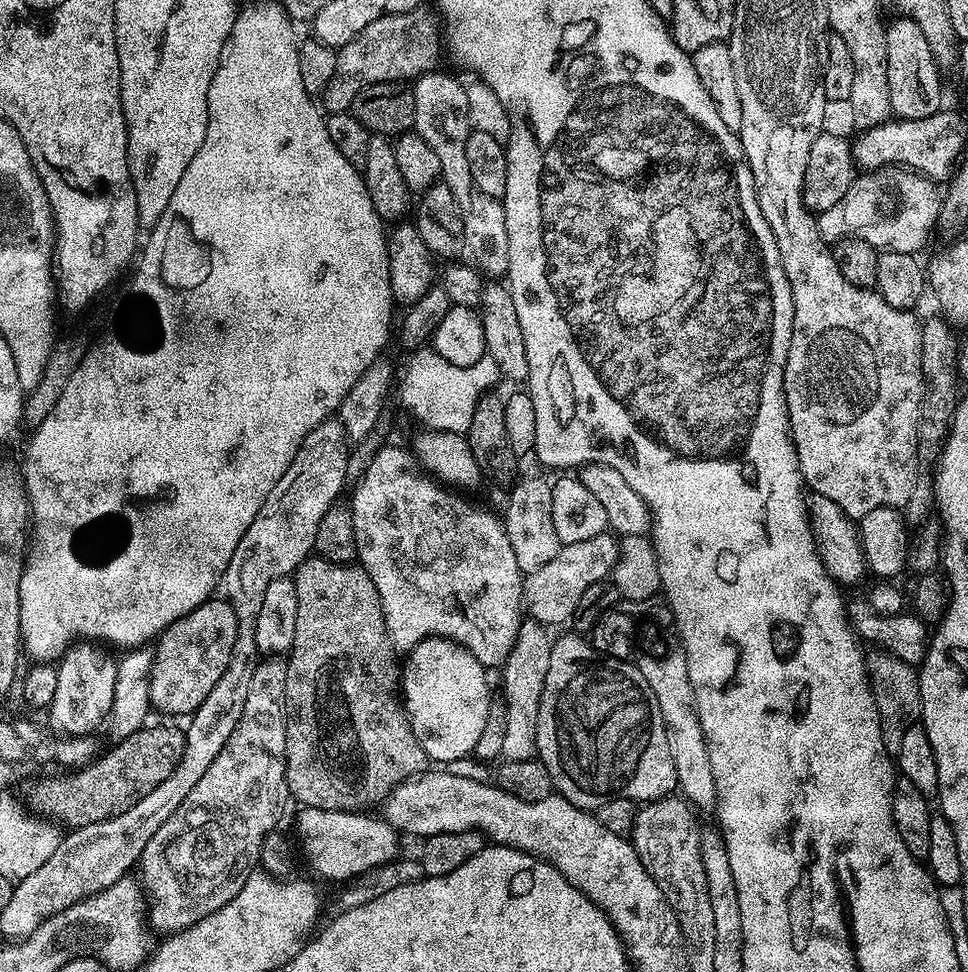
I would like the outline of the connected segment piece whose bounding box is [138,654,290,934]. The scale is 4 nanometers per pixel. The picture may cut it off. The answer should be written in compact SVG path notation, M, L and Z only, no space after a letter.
M272 654L261 659L260 665L254 670L254 678L250 682L250 694L246 694L246 706L242 709L242 718L238 718L238 726L234 726L234 734L230 734L230 742L226 742L226 746L222 746L222 754L218 754L218 758L214 758L214 762L210 762L210 770L206 770L206 774L202 774L198 786L194 786L194 790L190 790L190 794L186 794L186 802L182 802L182 806L178 806L178 810L174 810L174 814L170 814L170 818L166 818L166 822L162 822L162 826L158 826L158 834L154 834L154 838L150 838L150 842L146 842L146 850L140 855L138 866L146 876L147 884L157 896L155 897L156 905L164 908L164 912L168 912L168 927L164 930L165 933L171 934L186 930L202 918L222 910L222 906L226 906L226 902L230 902L230 898L234 898L238 894L238 890L242 890L242 886L246 886L246 878L260 864L260 851L264 840L269 834L277 831L279 824L276 823L284 816L284 803L289 803L290 800L288 784L284 781L284 751L286 750L284 707L286 706L287 669L287 659L281 658L279 655Z

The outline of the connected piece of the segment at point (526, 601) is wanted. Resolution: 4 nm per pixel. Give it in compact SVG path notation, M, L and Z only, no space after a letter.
M608 530L594 538L586 538L586 542L563 545L558 554L554 554L554 558L523 577L523 611L545 626L569 623L574 610L578 610L578 601L581 600L586 586L594 586L594 582L609 579L617 551L617 537Z

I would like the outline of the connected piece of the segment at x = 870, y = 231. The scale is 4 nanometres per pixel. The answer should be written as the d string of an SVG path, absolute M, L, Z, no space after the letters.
M883 166L865 171L857 175L852 181L850 190L842 194L839 202L834 202L830 210L819 213L820 236L826 242L835 242L842 236L857 236L870 246L886 252L911 252L919 253L919 248L928 240L928 235L933 235L936 219L940 213L942 199L941 189L937 181L929 179L923 172L905 166Z

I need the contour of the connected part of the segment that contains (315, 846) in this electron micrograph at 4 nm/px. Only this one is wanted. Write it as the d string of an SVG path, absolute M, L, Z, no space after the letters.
M306 807L299 811L296 836L300 839L300 848L309 866L324 880L352 882L397 859L401 837L387 819L375 820L372 814L364 812L331 812Z

